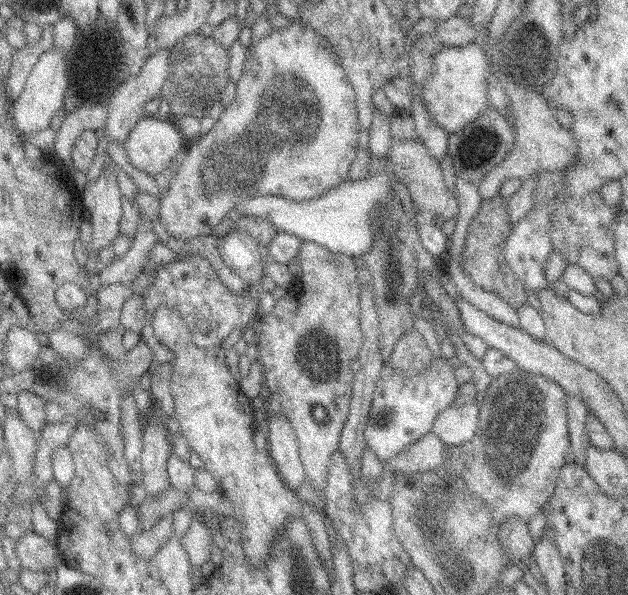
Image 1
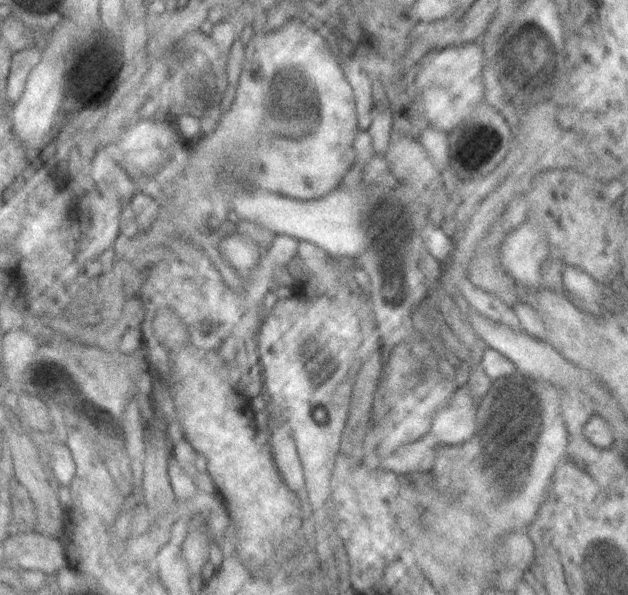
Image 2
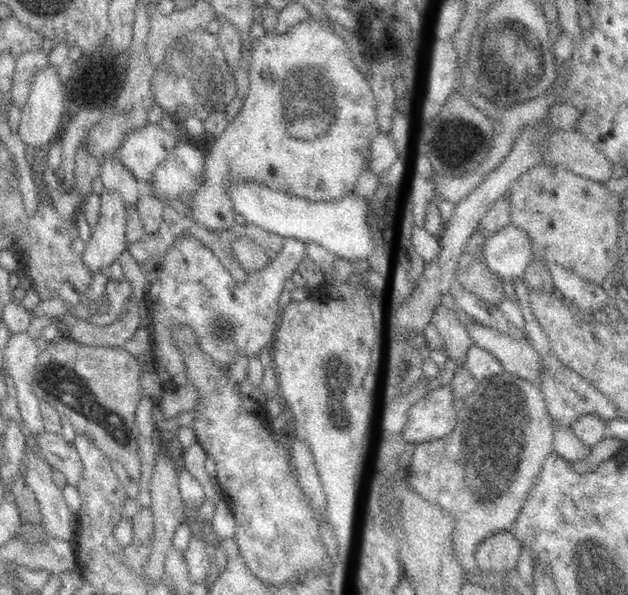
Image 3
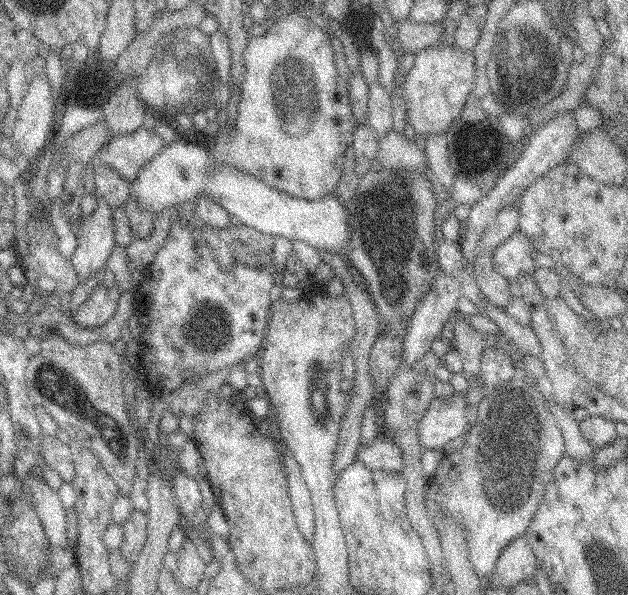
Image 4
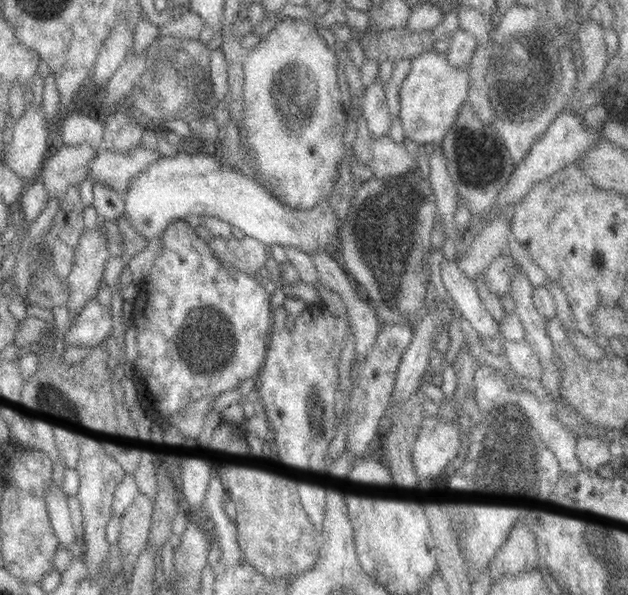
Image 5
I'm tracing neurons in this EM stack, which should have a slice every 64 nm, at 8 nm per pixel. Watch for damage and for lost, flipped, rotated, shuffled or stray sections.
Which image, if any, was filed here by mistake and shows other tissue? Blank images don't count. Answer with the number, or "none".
none

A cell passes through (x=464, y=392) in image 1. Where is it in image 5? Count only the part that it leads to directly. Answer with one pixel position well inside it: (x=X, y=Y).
(x=437, y=443)

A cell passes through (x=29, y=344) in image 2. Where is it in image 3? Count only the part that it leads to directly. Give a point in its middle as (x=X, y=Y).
(x=20, y=354)

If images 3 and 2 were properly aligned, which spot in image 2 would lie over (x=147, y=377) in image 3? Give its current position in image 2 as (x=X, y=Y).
(x=137, y=375)

